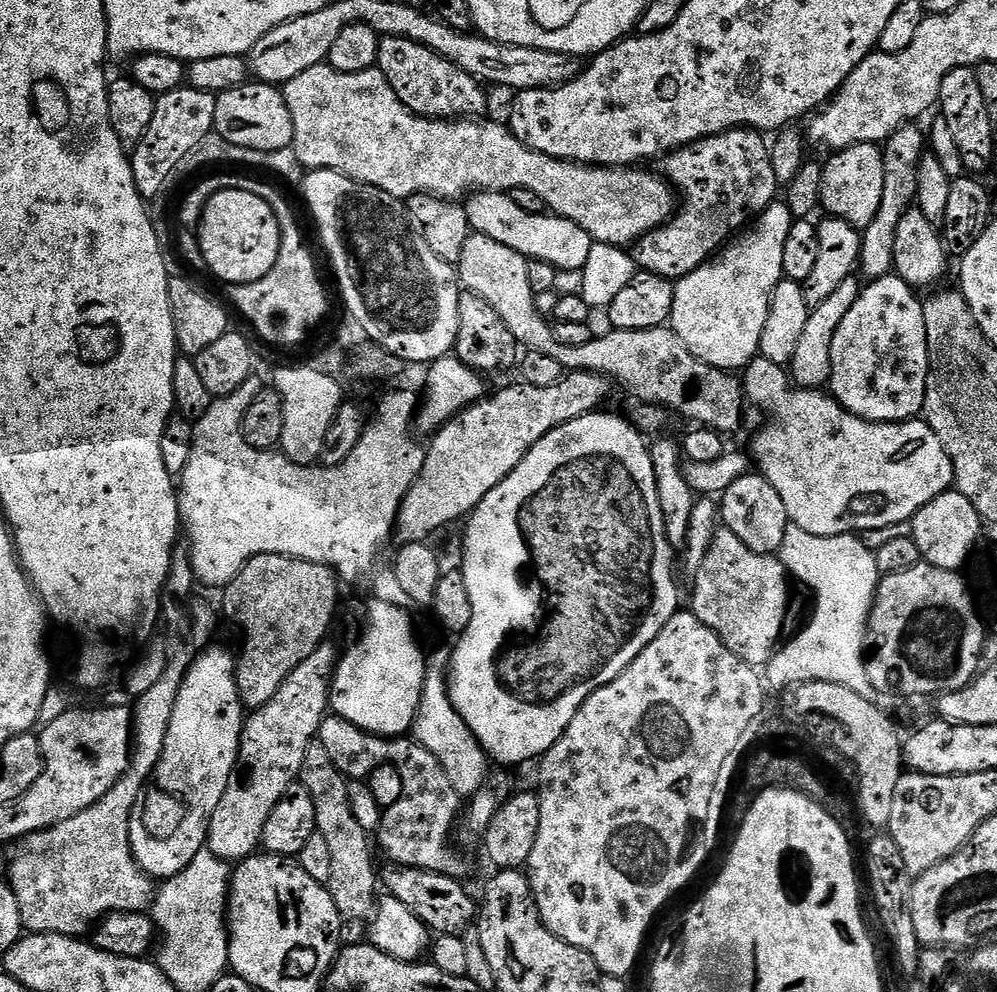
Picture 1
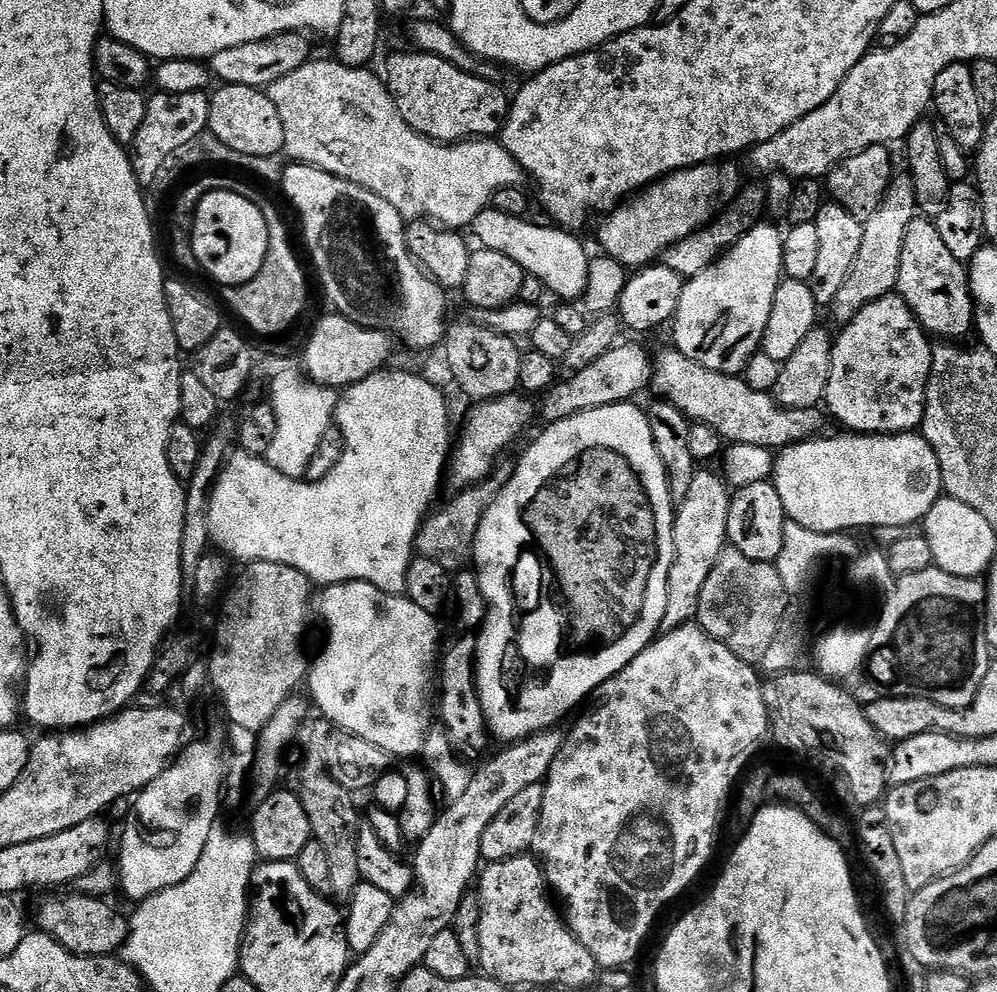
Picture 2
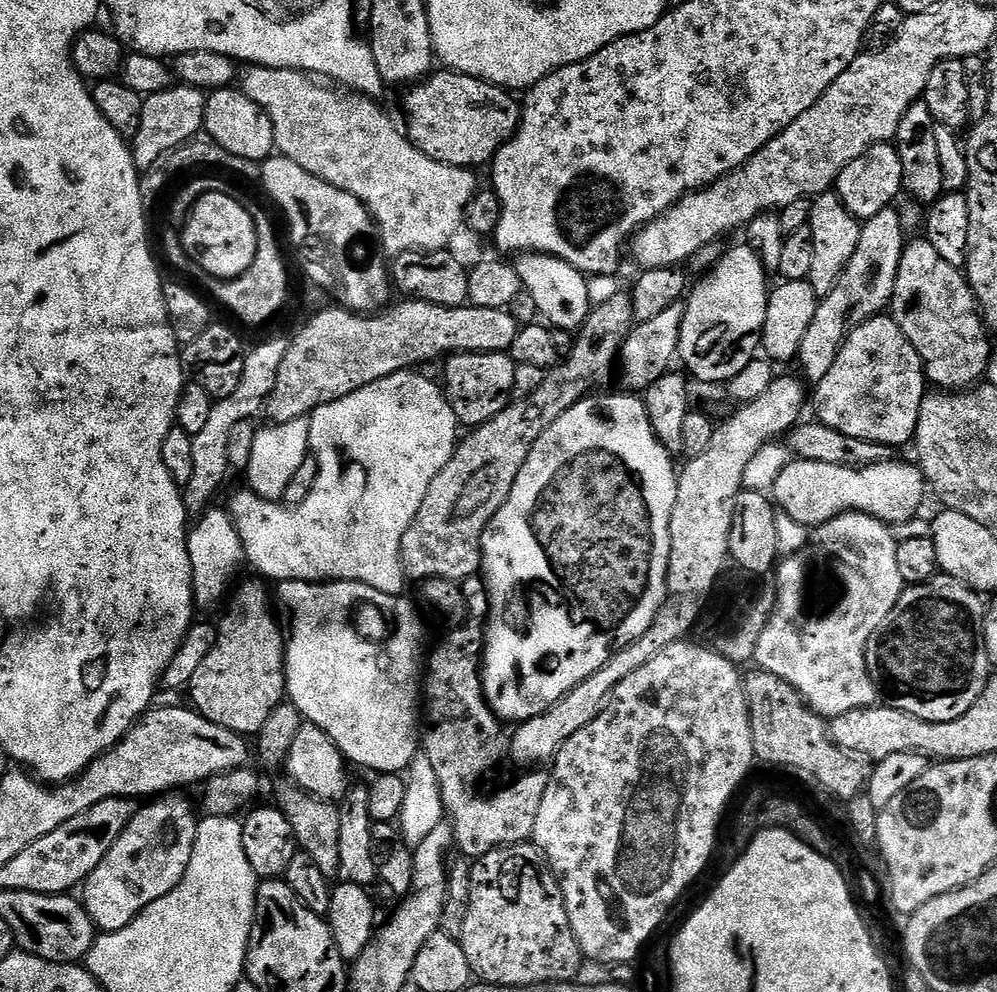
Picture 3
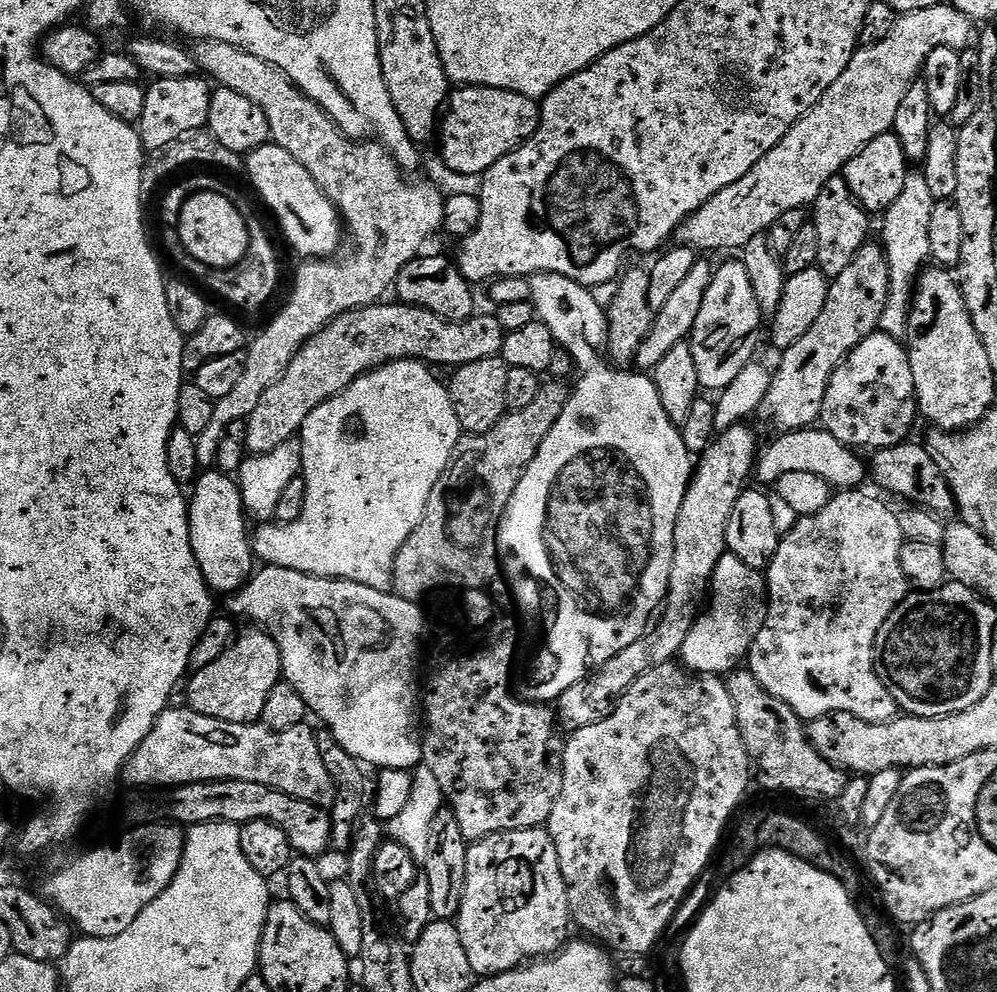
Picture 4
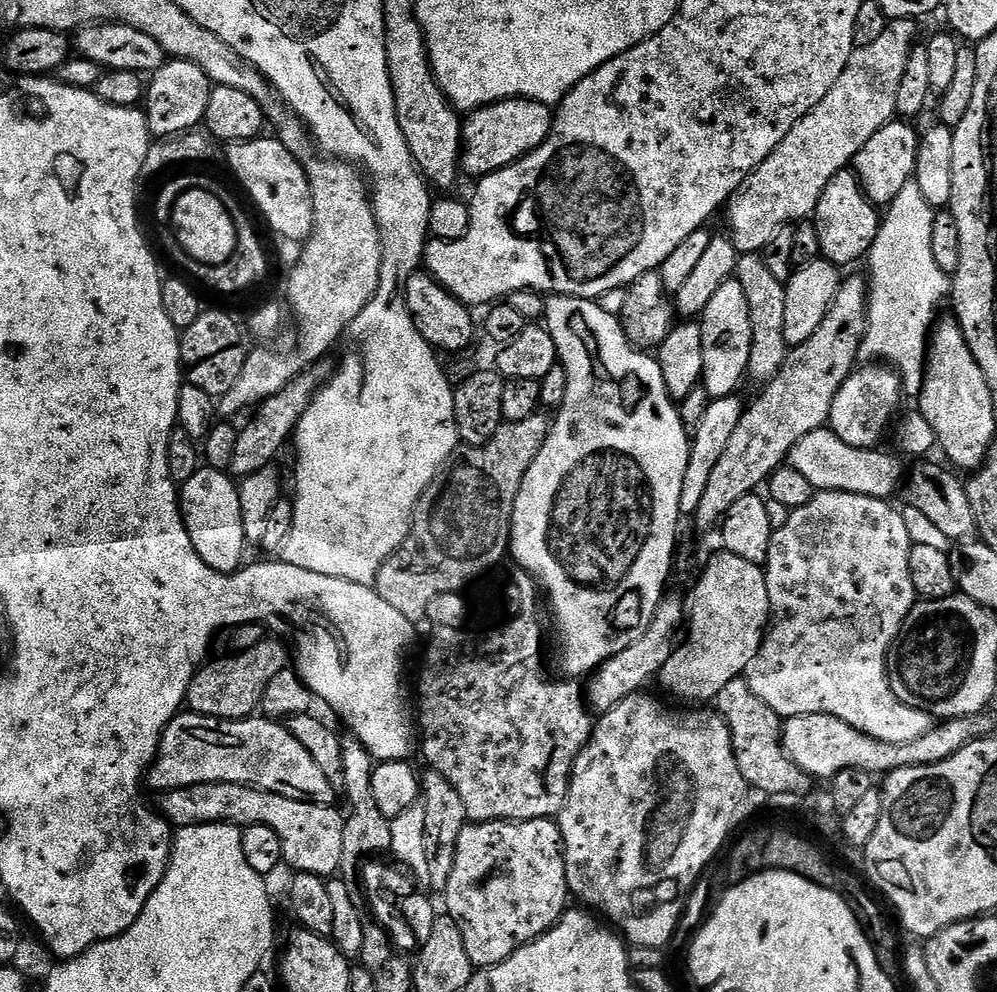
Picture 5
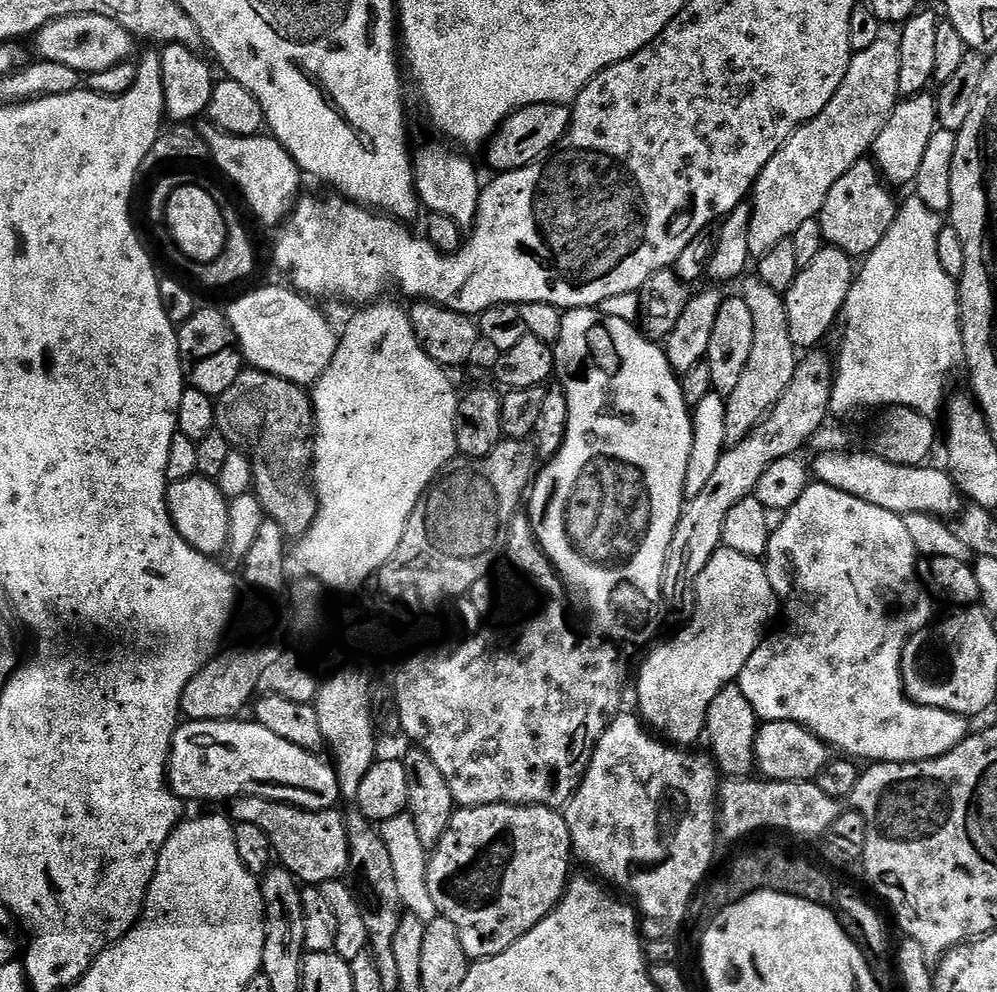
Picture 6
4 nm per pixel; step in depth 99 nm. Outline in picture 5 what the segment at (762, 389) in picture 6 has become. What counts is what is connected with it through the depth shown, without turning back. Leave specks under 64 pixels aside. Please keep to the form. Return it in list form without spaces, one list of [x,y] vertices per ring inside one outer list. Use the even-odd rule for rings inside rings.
[[[745,252],[736,264],[734,277],[746,293],[746,306],[750,306],[750,362],[748,363],[747,379],[753,380],[757,386],[768,384],[782,370],[789,354],[786,333],[782,330],[782,322],[786,315],[785,281],[774,278],[766,267],[763,255]]]

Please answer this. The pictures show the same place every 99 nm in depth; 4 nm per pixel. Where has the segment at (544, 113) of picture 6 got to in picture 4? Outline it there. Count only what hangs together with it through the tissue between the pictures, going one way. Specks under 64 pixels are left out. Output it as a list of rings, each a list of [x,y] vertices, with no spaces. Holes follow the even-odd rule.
[[[460,86],[451,93],[438,129],[438,145],[444,164],[460,176],[483,177],[506,154],[516,152],[540,125],[540,104],[517,92],[501,88]]]

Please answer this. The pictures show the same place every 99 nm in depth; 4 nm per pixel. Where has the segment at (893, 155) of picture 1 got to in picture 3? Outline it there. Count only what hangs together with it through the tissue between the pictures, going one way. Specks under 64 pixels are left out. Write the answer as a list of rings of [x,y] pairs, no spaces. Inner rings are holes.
[[[895,207],[887,208],[861,223],[858,250],[854,250],[850,262],[846,262],[846,270],[842,270],[838,286],[834,286],[830,294],[820,297],[814,322],[810,322],[810,330],[806,330],[806,338],[802,338],[798,357],[798,364],[804,367],[803,375],[809,381],[826,378],[851,332],[862,326],[862,322],[881,315],[891,305],[894,282],[898,282],[898,266],[902,262],[906,243],[904,217],[896,211]]]

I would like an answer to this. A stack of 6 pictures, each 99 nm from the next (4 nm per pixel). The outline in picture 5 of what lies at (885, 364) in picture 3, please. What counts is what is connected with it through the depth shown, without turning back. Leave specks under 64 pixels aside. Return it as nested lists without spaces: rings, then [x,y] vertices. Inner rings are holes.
[[[880,362],[857,367],[852,375],[846,378],[846,382],[842,382],[838,394],[834,394],[834,406],[830,406],[827,427],[835,436],[842,438],[846,446],[876,448],[884,436],[884,431],[888,427],[891,429],[897,419],[900,396],[902,397],[900,373],[895,368]]]

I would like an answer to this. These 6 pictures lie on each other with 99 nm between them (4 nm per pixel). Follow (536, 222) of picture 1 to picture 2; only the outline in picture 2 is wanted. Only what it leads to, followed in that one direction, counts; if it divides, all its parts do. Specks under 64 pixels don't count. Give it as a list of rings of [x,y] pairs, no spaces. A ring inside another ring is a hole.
[[[491,206],[484,209],[470,226],[470,232],[476,235],[476,244],[482,248],[498,250],[498,254],[506,254],[506,258],[514,258],[525,273],[538,278],[547,286],[553,297],[561,296],[564,302],[576,302],[587,290],[587,274],[590,253],[575,240],[571,231],[559,226],[531,224],[531,219],[519,220],[510,214],[502,214]]]

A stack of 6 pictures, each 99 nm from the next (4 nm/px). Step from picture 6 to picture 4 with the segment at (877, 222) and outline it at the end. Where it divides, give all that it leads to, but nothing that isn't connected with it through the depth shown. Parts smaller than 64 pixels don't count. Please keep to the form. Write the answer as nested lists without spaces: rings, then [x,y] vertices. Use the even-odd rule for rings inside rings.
[[[843,175],[830,178],[830,182],[826,182],[826,186],[822,186],[818,198],[810,206],[810,223],[818,230],[818,262],[816,267],[822,270],[824,276],[834,278],[838,274],[842,274],[842,270],[846,270],[846,266],[850,266],[854,254],[858,254],[858,250],[862,250],[862,246],[869,243],[868,220],[870,220],[869,213],[865,212],[863,206],[856,201],[854,194],[850,194]]]

